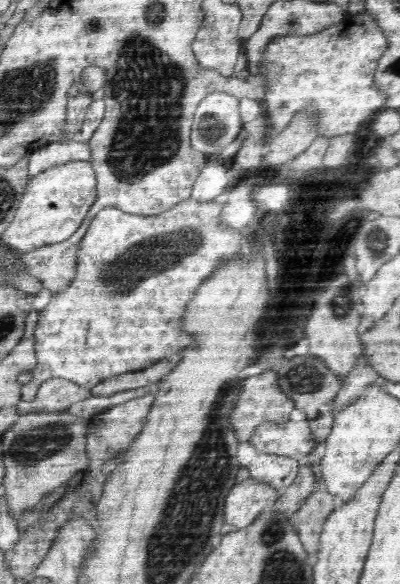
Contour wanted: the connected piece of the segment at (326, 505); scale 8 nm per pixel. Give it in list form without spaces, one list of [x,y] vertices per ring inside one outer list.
[[[313,491],[301,503],[299,510],[289,515],[289,522],[297,529],[307,553],[317,556],[323,523],[338,503],[337,497],[327,491]]]

